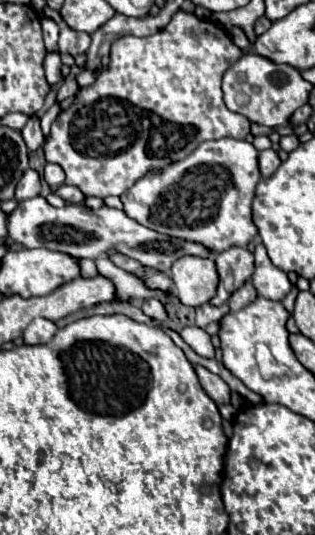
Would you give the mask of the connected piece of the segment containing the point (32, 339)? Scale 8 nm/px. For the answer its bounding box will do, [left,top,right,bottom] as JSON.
[25,318,57,344]

